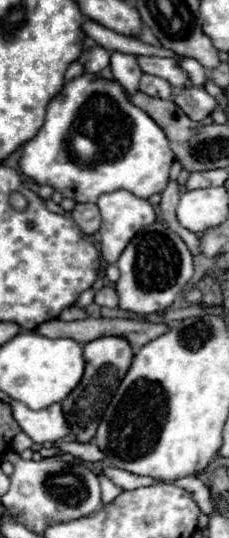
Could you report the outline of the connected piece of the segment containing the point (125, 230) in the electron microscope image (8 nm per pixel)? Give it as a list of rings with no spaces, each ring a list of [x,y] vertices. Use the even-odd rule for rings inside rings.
[[[117,190],[117,192],[109,192],[109,194],[103,194],[99,200],[97,200],[97,206],[101,210],[101,228],[99,228],[99,234],[101,234],[101,256],[107,264],[115,264],[123,252],[123,248],[129,244],[129,240],[141,230],[145,228],[147,224],[153,224],[157,220],[157,212],[155,212],[155,206],[145,200],[145,198],[139,198],[127,190]]]

